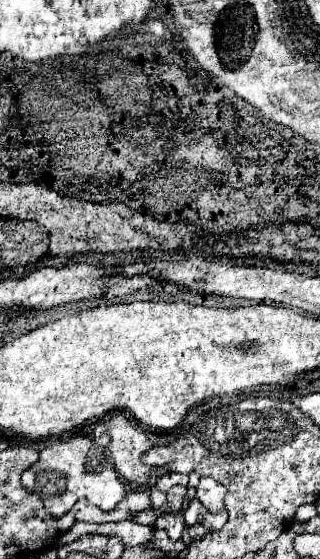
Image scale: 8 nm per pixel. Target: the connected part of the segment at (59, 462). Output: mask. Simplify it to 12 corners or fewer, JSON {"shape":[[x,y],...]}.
{"shape":[[108,435],[40,451],[22,485],[54,519],[78,499],[108,513],[126,495]]}

